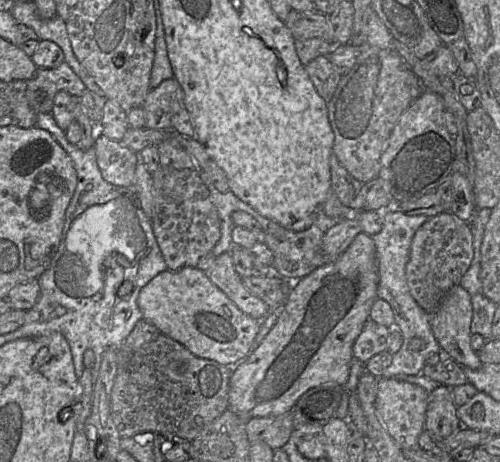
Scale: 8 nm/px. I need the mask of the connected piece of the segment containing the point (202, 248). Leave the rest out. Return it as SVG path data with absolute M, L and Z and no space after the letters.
M160 166L153 174L153 216L151 224L168 270L196 267L200 258L212 251L220 239L220 218L210 193L199 176L200 169L172 169Z

